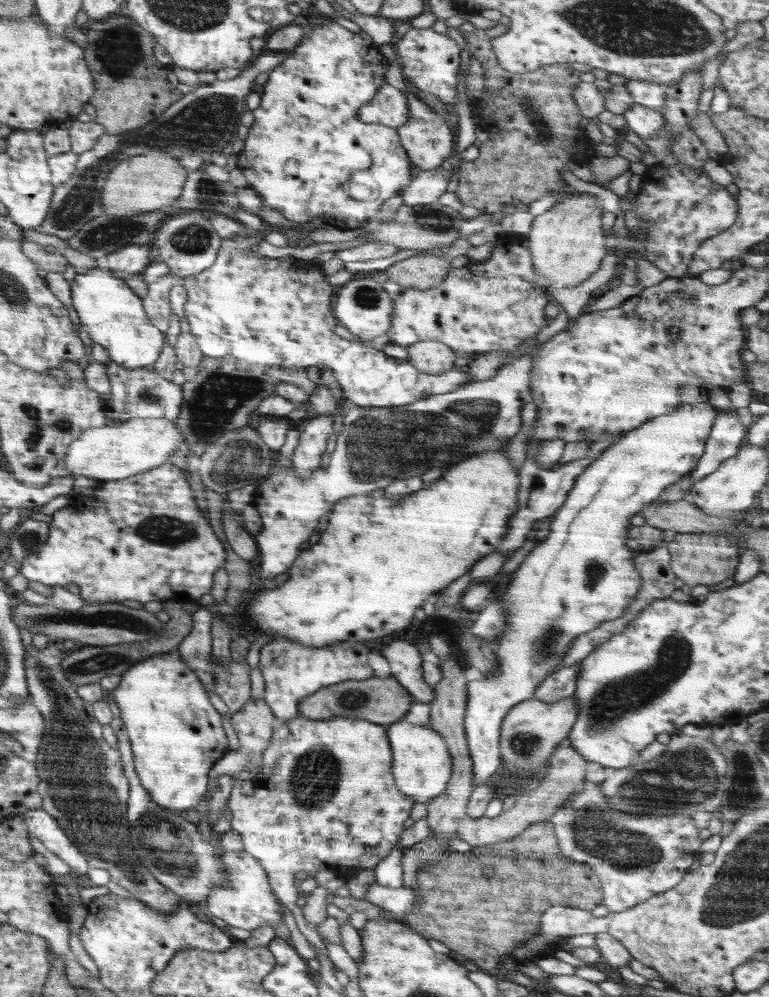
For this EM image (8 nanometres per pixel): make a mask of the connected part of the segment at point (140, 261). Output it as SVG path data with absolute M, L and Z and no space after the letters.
M126 244L108 254L109 270L116 278L131 278L134 274L142 274L149 265L149 246L142 244Z

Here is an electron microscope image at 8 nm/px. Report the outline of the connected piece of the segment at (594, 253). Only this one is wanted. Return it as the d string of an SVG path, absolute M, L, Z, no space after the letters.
M575 192L572 196L566 196L564 200L558 200L548 211L535 216L532 221L528 235L528 250L532 254L532 266L536 274L548 282L551 286L572 287L590 278L601 266L602 258L606 256L609 249L605 247L608 243L606 232L603 230L602 206L593 194L586 192Z

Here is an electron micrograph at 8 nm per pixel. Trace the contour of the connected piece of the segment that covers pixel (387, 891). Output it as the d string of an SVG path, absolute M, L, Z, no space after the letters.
M374 882L368 886L365 900L388 910L396 920L404 921L404 915L416 907L416 886L392 888Z

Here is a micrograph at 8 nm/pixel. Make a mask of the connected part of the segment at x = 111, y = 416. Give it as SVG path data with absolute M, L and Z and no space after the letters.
M114 362L104 365L110 379L110 394L101 396L108 423L122 423L131 418L166 418L175 421L183 403L182 386L163 378L152 368L127 369Z

